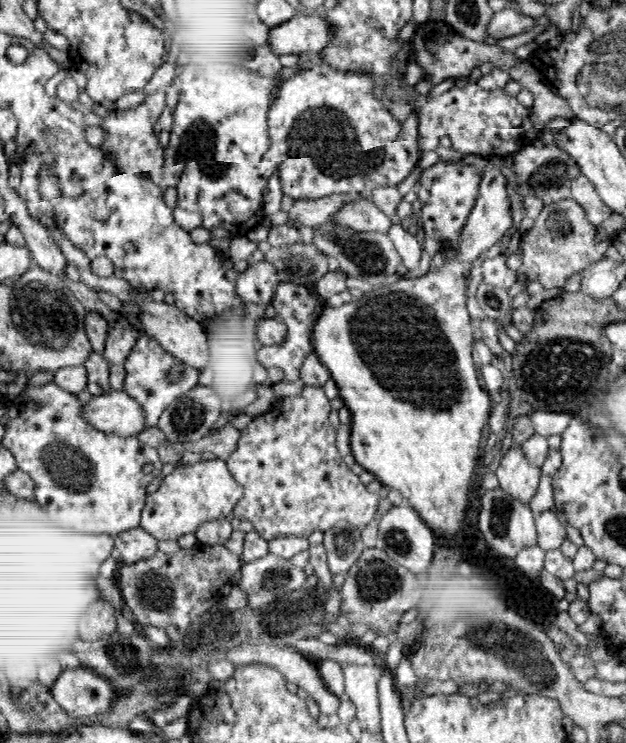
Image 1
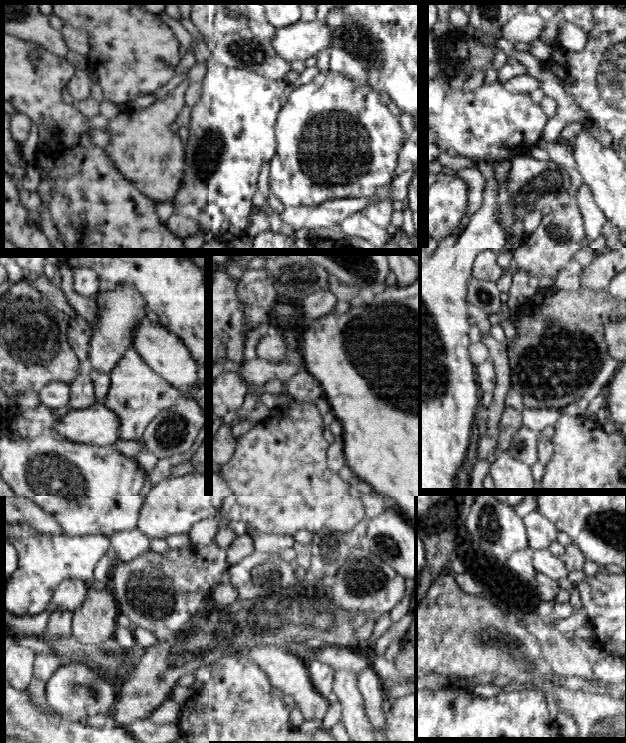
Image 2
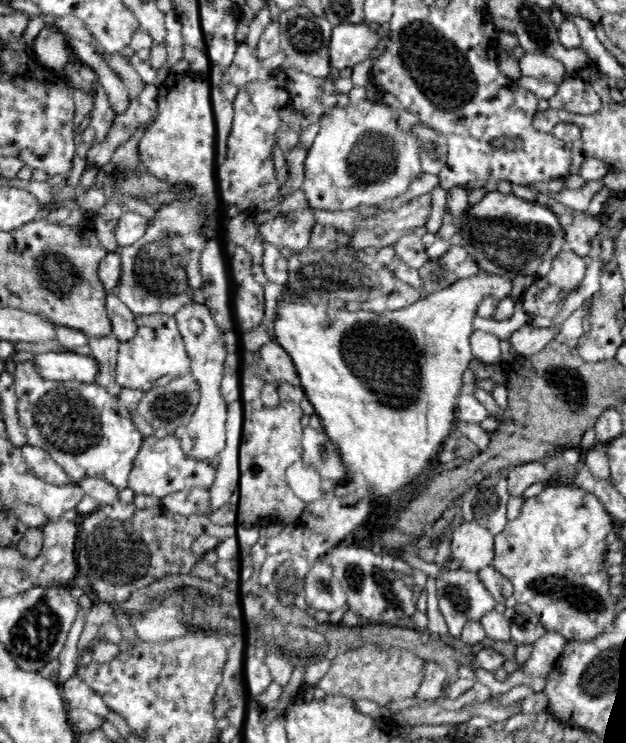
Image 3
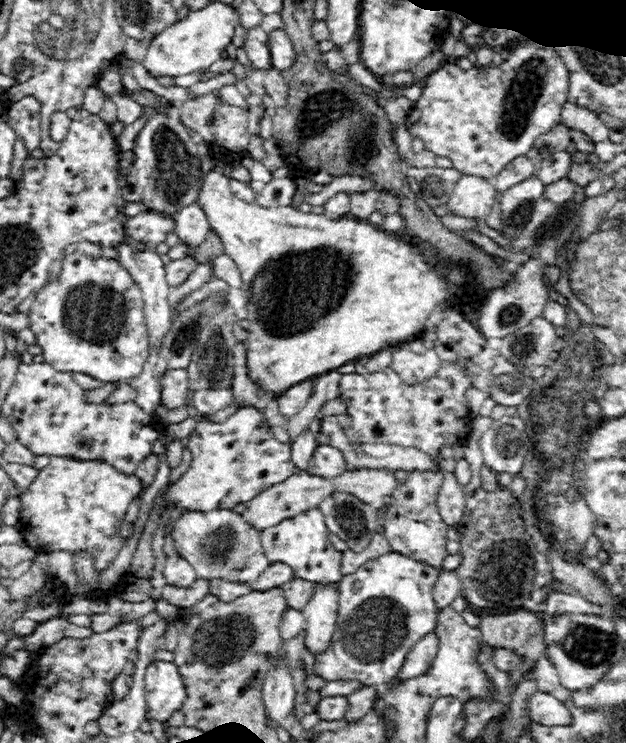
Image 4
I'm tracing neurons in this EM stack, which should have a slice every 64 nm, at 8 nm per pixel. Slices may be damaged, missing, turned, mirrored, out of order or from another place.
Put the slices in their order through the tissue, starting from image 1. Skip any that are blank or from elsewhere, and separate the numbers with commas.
1, 2, 4, 3

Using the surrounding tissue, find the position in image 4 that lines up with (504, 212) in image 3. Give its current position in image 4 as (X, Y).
(144, 182)

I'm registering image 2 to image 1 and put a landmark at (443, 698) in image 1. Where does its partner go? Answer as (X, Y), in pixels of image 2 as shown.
(431, 693)

